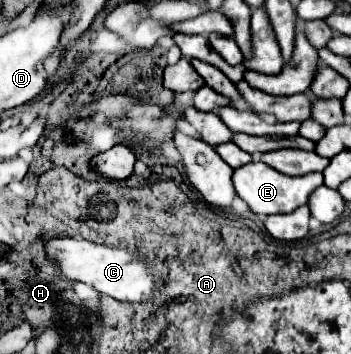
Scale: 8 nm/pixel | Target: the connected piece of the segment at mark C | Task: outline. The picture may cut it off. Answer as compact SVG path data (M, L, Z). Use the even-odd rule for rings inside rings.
M64 237L64 239L46 241L44 251L46 257L60 269L60 273L66 279L82 281L94 287L102 295L110 295L118 301L134 303L134 301L146 301L154 293L154 281L150 269L136 253L130 253L128 249L116 249L116 247L96 245L86 239Z

